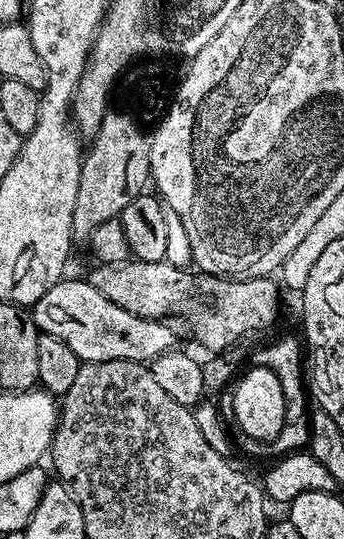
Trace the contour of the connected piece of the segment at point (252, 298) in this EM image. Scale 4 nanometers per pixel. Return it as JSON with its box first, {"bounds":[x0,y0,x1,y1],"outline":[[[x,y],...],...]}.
{"bounds":[89,259,280,354],"outline":[[[128,259],[120,265],[96,264],[89,280],[105,299],[125,307],[129,315],[161,321],[179,317],[184,313],[189,324],[195,328],[195,337],[211,349],[212,354],[222,353],[240,344],[239,337],[259,333],[267,329],[279,317],[280,286],[271,282],[270,276],[244,277],[242,279],[216,279],[204,276],[203,289],[207,297],[195,294],[195,281],[186,268],[162,261],[136,261]]]}

